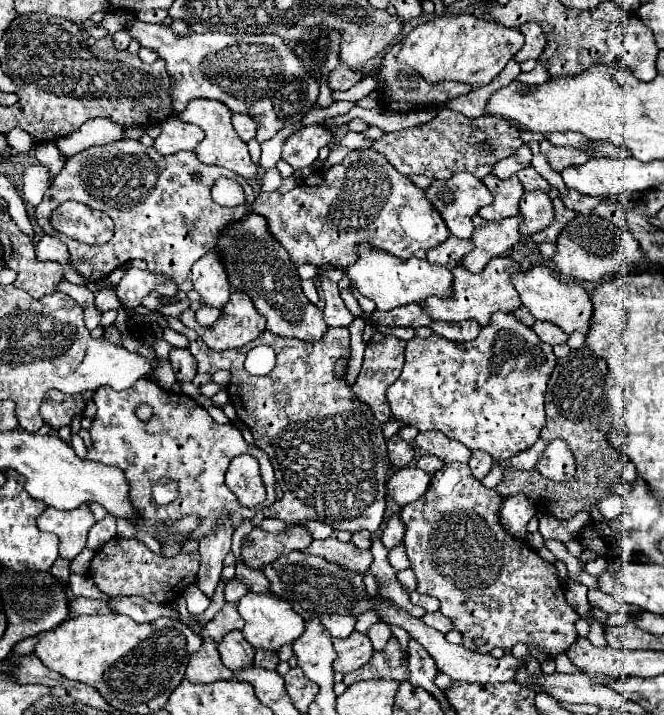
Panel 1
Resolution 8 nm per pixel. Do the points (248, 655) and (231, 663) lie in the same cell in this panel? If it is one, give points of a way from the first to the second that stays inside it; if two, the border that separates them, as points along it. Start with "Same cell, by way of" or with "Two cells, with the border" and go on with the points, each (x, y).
Same cell, by way of (239, 656)

